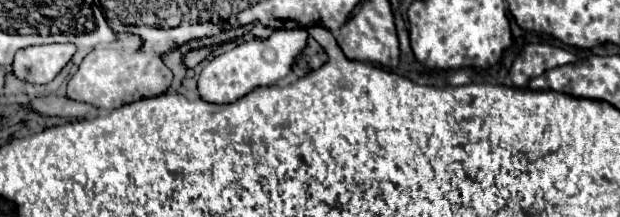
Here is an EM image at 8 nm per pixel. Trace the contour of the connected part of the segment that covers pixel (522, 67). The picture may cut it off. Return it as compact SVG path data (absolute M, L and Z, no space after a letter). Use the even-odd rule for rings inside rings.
M528 43L514 59L514 65L510 69L512 87L526 89L530 79L542 75L548 69L568 65L574 61L576 61L576 55L572 55L560 47L546 43Z

